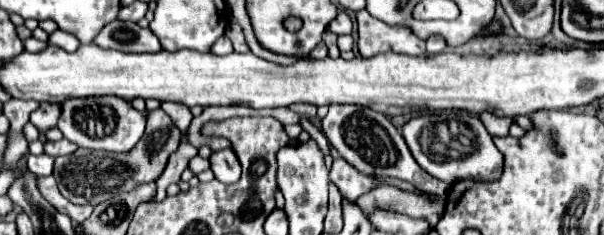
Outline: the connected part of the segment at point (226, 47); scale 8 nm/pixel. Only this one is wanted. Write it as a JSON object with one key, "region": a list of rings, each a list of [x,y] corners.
{"region":[[[223,35],[214,43],[210,52],[218,56],[229,54],[233,52],[232,42],[228,39],[228,37]]]}

